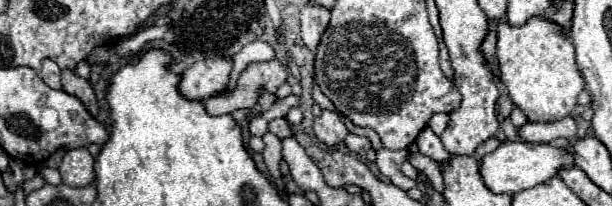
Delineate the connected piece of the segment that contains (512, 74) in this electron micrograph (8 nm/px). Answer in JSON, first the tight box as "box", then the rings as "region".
{"box":[496,16,584,122],"region":[[[532,16],[524,26],[512,26],[502,20],[496,30],[498,30],[496,58],[500,66],[500,80],[506,86],[512,102],[526,112],[530,122],[548,122],[568,116],[576,106],[578,94],[584,90],[584,78],[576,68],[574,44],[570,42],[566,30],[546,16]]]}

